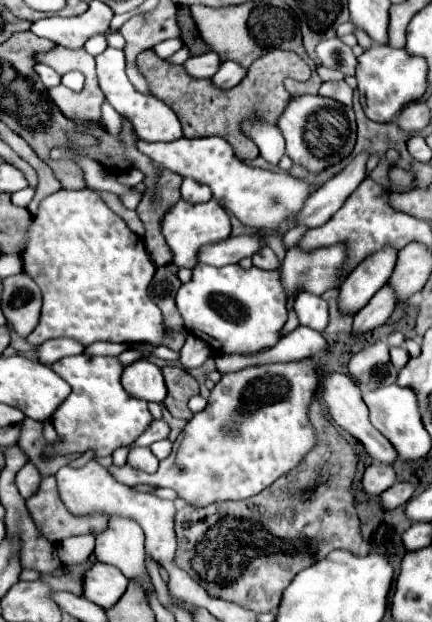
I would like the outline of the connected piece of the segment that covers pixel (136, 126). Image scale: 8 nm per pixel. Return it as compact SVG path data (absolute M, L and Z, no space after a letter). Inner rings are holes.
M107 48L105 52L101 52L95 58L99 88L103 90L105 100L121 114L123 120L127 120L131 124L135 136L145 142L171 142L171 140L183 138L183 128L181 128L181 122L175 116L175 112L169 110L167 104L161 102L159 98L135 90L135 86L129 82L127 74L125 74L125 60L123 58L125 58L123 50L115 50L115 48Z

